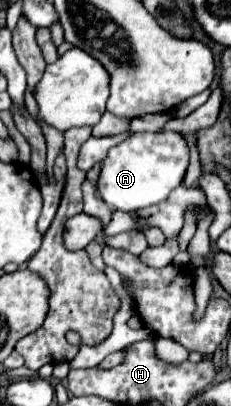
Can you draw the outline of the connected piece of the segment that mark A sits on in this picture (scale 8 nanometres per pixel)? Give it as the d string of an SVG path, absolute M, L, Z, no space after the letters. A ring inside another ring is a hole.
M137 132L113 146L101 164L97 194L111 210L137 212L163 202L173 188L183 182L189 164L189 150L181 134Z

